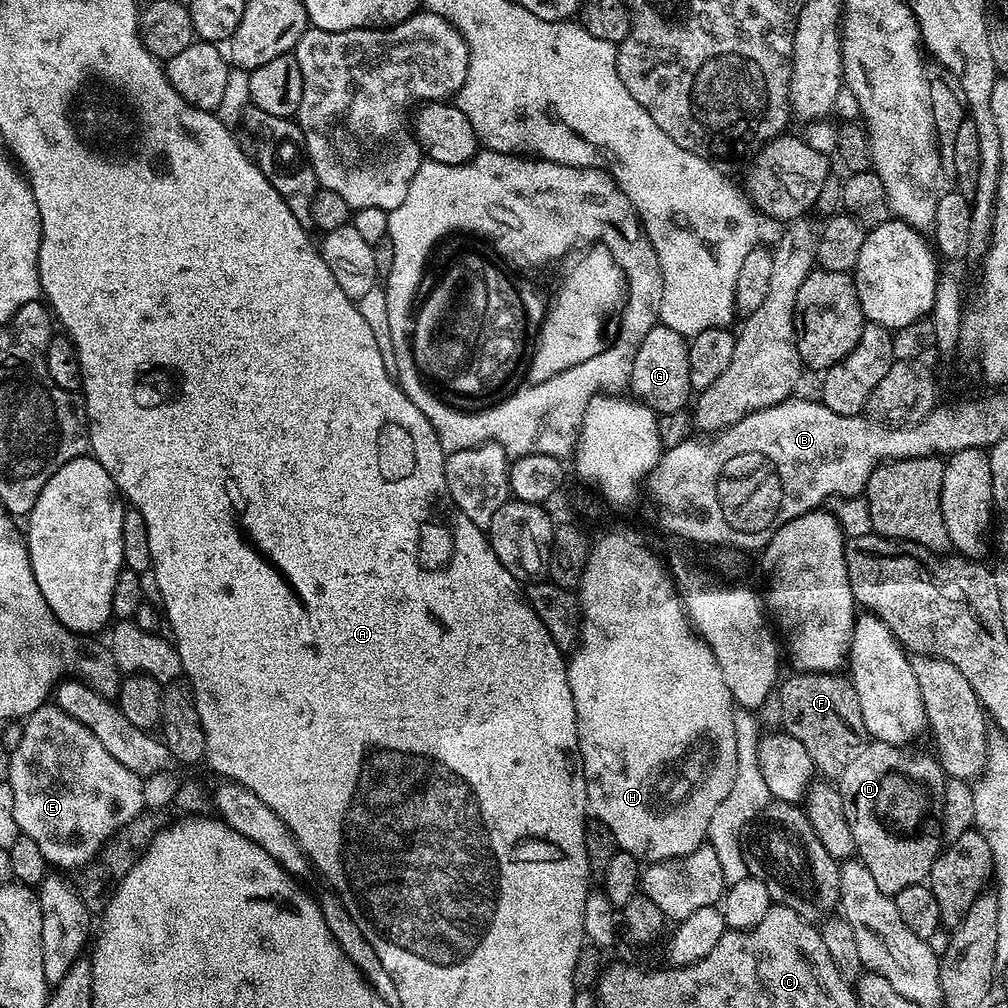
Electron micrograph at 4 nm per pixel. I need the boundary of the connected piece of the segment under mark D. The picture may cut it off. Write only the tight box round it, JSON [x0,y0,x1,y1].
[838,740,948,897]

